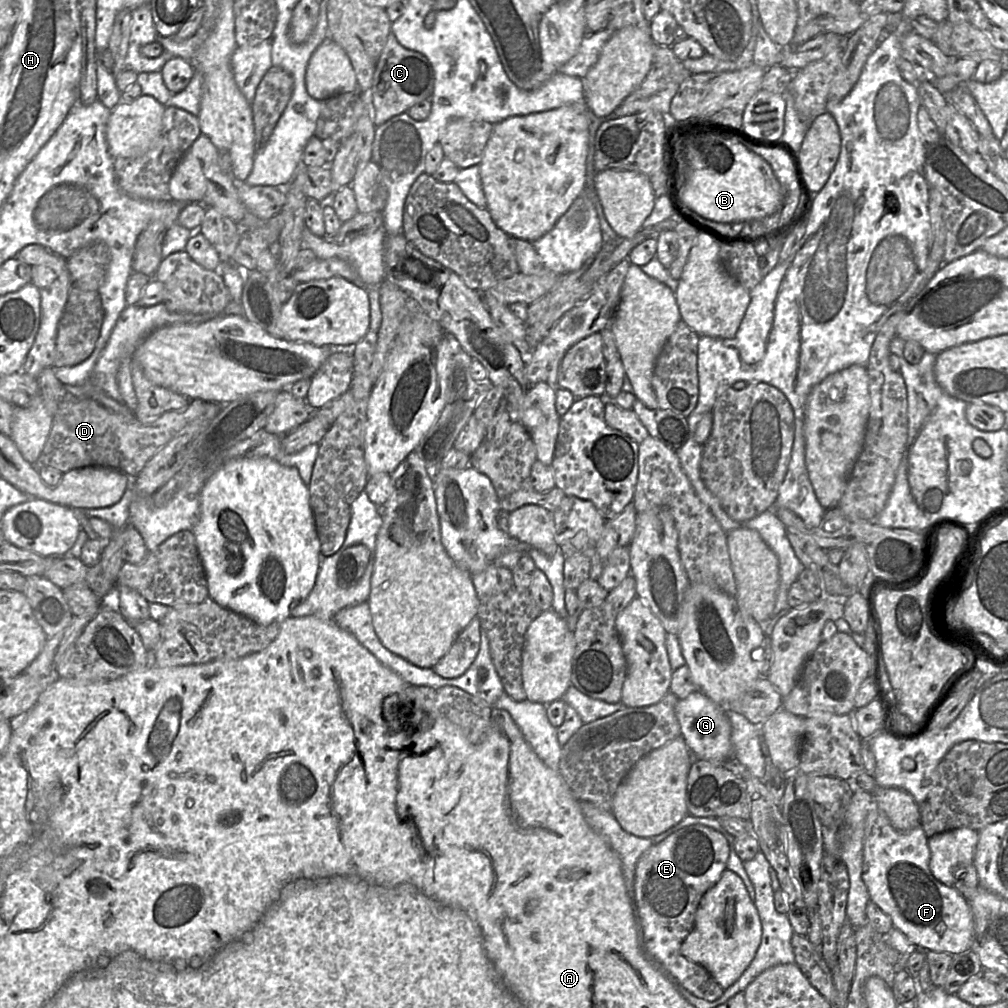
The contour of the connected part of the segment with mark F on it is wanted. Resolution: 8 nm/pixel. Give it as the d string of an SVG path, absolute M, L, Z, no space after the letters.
M872 803L865 822L862 878L871 900L889 915L894 927L919 949L959 954L972 947L975 927L973 913L969 902L954 886L946 886L931 873L927 843L928 838L921 826L908 832L897 831L876 803Z

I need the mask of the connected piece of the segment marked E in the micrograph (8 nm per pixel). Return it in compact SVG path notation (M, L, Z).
M691 825L653 844L641 855L635 869L632 898L644 951L680 986L709 1002L720 998L724 990L703 966L681 955L680 948L694 927L700 899L726 869L729 850L728 841L719 832Z

